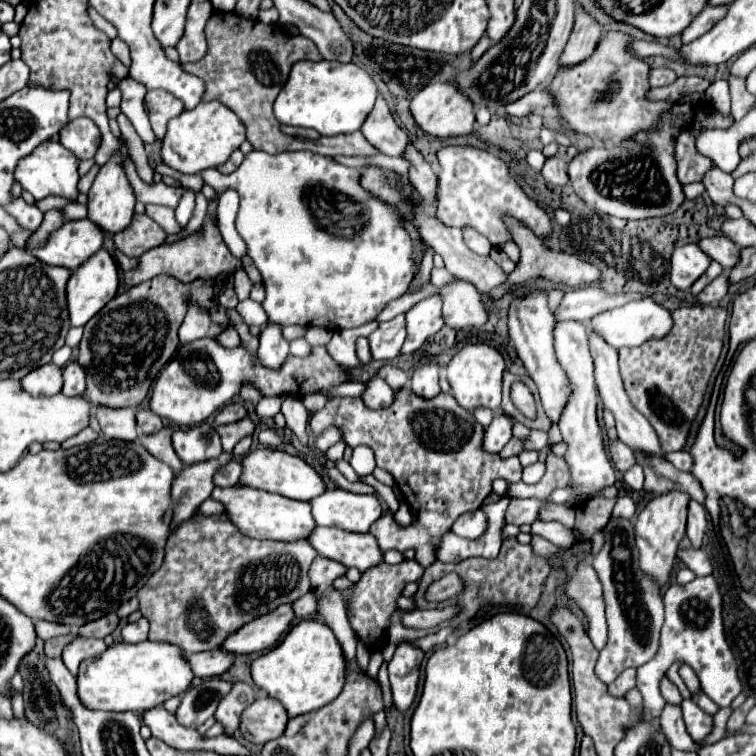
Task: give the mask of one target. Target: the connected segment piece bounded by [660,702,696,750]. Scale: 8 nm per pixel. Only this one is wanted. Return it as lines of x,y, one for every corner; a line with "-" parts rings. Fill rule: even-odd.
666,702
662,716
660,716
660,726
662,726
666,738
670,740
672,748
676,748
676,750
696,750
696,742
692,738
688,738
688,732
684,730
682,710
680,710
678,704

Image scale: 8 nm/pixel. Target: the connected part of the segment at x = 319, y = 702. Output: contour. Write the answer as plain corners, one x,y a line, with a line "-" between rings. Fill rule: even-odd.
316,620
298,622
294,628
288,630
284,640
276,648
272,648
268,654
252,660
252,664
250,664
254,684
258,688
262,688
270,698
278,700
288,710
290,718
312,712
312,710
332,702
332,698
336,698
336,694
340,694
340,690
344,686
344,670
346,670
346,662
344,662
336,636
332,634
332,630
326,624
316,622

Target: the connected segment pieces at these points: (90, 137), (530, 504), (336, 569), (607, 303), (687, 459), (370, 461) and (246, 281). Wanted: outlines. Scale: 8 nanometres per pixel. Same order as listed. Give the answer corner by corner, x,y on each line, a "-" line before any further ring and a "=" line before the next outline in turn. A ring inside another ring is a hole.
76,118
60,130
58,142
78,160
94,158
100,146
100,130
96,130
96,124
90,118
=
512,498
508,510
506,510
506,522
508,524
532,524
536,520
538,508
542,504
548,504
546,500
522,500
522,498
=
318,556
310,566
310,584
312,590
320,596
330,596
334,592
332,582
346,574
346,566
334,560
328,560
324,556
=
588,286
588,288
572,288
564,292
564,298
560,306
554,312
556,320
578,320
578,322
588,322
596,314
616,308
624,302
642,298
642,294
622,294
622,296
610,296
608,292
=
682,450
682,452
676,452
676,454
668,454
668,462
672,462
678,470
684,470
684,472
690,472
692,470
692,456
=
356,446
356,448
352,448
350,464
352,464
352,468
356,468
356,472
358,472
360,476
370,474
370,472
373,472
374,468
376,468
373,450
367,446
=
242,268
234,272
234,290
236,290
236,294
238,294
238,298
240,298
240,300
244,300
244,298
248,298
248,296
250,296
252,282
250,282
250,278
246,276
246,272
244,272

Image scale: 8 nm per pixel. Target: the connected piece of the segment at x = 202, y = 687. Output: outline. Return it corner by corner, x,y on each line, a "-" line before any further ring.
202,680
192,686
184,696
176,712
176,720
186,728
198,728
214,712
224,694
228,694
232,682
226,680

